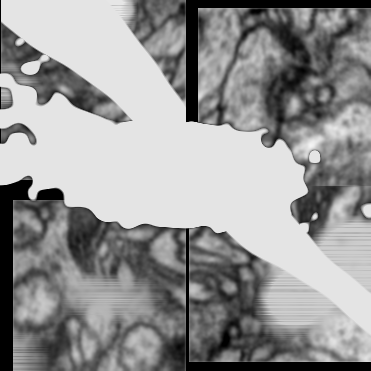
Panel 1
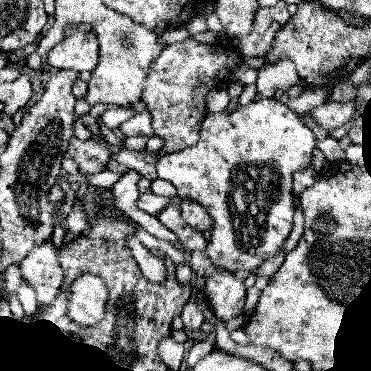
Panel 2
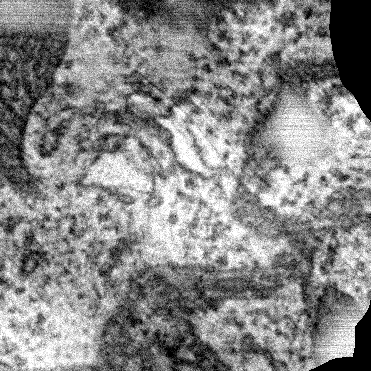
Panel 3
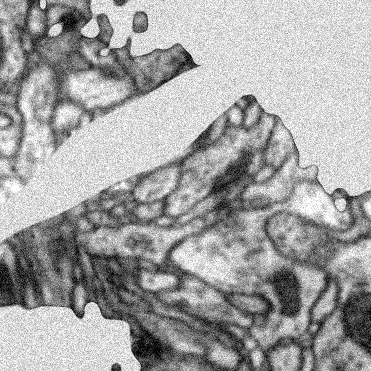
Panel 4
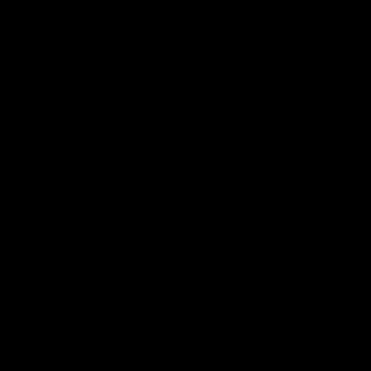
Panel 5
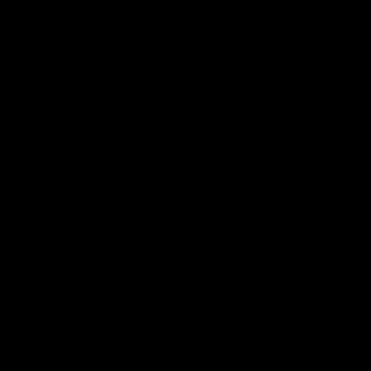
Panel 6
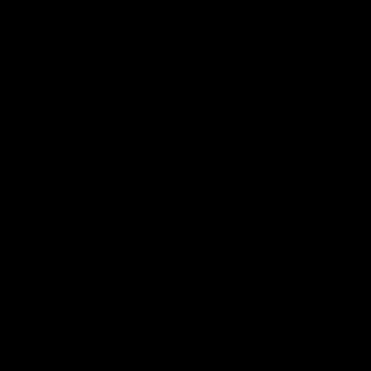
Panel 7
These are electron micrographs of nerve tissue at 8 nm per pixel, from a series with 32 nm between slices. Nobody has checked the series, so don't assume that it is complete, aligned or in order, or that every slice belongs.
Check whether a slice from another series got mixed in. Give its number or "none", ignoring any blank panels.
3

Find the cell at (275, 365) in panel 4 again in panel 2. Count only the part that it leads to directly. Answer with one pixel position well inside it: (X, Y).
(227, 297)

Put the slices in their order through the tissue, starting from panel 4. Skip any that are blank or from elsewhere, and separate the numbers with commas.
4, 1, 2

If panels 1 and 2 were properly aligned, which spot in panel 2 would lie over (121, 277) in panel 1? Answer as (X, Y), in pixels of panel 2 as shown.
(72, 221)

